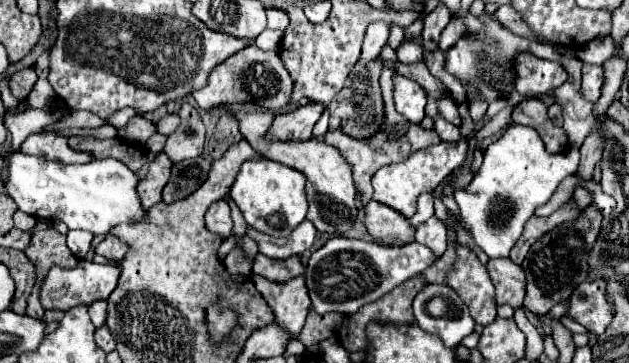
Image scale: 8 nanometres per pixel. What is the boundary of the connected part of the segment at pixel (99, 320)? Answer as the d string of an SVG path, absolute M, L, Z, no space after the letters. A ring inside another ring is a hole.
M94 301L90 305L90 317L92 317L91 320L96 328L104 325L107 318L107 301ZM96 311L98 311L98 315L96 315Z

